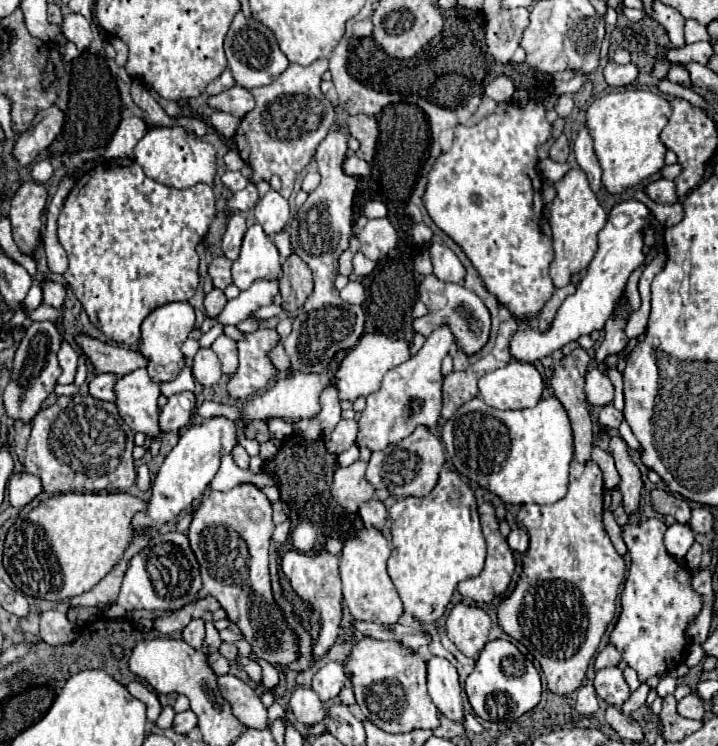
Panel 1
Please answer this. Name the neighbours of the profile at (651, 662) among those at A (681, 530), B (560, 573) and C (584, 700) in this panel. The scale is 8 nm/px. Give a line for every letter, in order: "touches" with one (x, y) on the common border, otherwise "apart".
A: touches (665, 547)
B: touches (622, 581)
C: apart

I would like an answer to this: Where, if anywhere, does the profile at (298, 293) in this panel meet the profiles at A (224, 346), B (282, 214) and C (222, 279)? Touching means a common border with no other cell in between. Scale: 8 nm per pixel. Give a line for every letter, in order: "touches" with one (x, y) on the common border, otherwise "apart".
A: apart
B: apart
C: apart

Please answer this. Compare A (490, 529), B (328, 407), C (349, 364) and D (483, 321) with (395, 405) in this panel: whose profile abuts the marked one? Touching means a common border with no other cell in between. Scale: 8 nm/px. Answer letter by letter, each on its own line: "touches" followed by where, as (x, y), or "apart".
A: apart
B: apart
C: touches (385, 374)
D: touches (439, 326)

